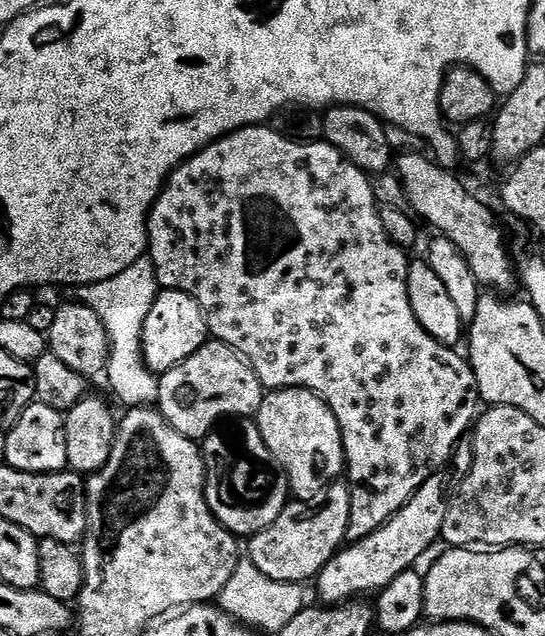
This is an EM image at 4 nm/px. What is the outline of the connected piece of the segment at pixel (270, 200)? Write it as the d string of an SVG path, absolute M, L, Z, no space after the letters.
M269 125L233 131L179 164L165 180L161 196L149 210L147 255L155 265L158 284L171 291L187 293L195 299L199 309L203 309L209 335L216 342L226 343L232 351L237 352L259 377L262 387L302 387L318 395L331 409L331 413L335 413L345 450L347 482L351 493L348 538L353 541L379 530L392 515L399 513L409 498L433 476L433 472L440 471L449 462L458 443L466 438L471 424L479 415L477 382L468 358L464 354L456 355L458 352L454 348L444 347L432 339L423 325L415 321L415 313L411 313L411 297L407 297L407 273L411 259L404 254L408 255L398 244L389 240L385 220L373 196L370 176L351 165L351 161L347 161L343 153L339 153L339 149L331 144L324 141L294 143Z

